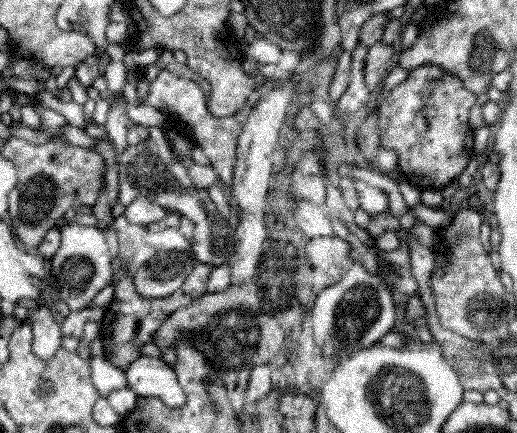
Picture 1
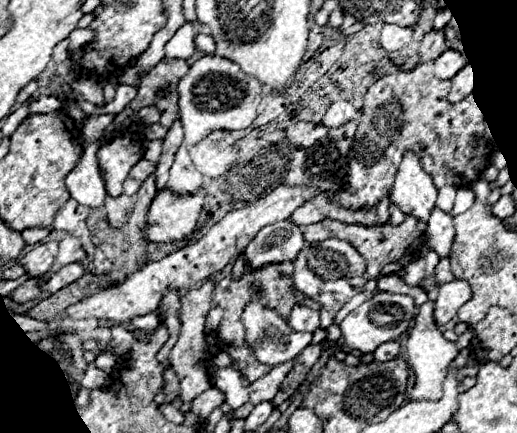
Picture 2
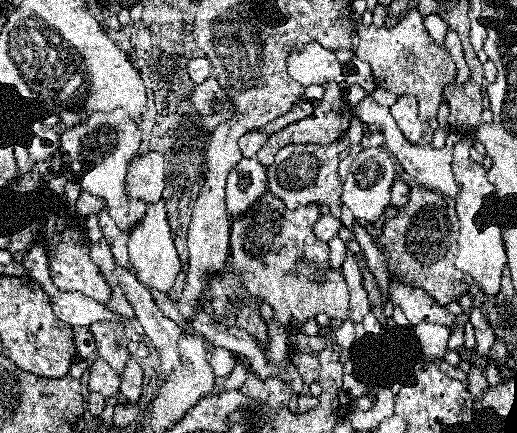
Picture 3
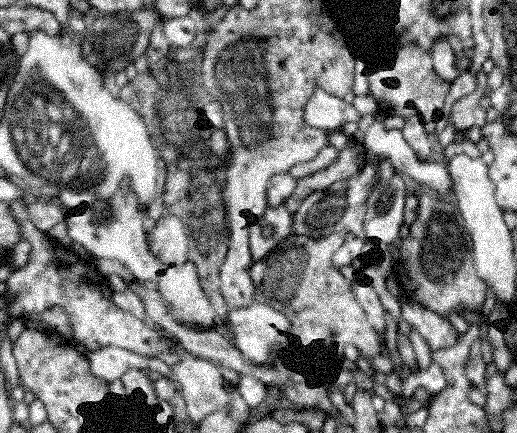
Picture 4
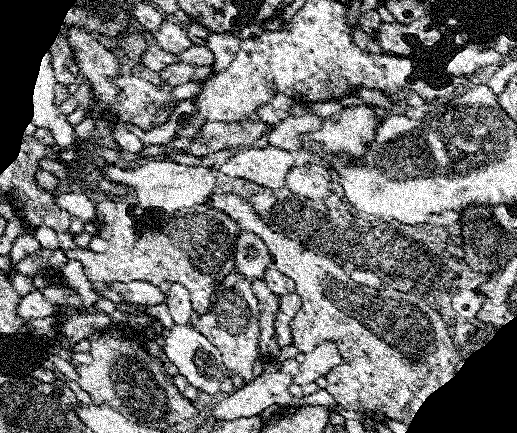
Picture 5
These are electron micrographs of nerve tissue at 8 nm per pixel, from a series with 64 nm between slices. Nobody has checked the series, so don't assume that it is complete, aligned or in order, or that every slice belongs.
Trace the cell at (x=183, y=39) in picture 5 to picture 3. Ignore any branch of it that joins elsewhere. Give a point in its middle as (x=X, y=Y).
(x=105, y=381)

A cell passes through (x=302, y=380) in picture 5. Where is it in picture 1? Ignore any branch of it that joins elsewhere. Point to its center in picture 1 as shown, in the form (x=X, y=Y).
(x=149, y=376)

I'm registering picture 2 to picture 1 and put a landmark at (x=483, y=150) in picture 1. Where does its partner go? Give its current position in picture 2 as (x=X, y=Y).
(x=15, y=113)

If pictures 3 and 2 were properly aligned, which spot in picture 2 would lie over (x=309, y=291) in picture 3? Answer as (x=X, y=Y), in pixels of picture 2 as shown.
(x=250, y=344)

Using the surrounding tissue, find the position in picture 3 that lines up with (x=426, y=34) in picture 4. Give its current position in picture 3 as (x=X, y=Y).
(x=425, y=14)

